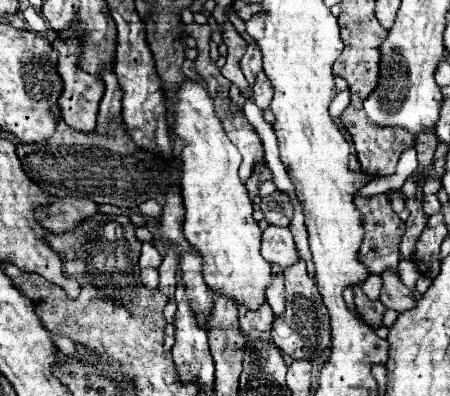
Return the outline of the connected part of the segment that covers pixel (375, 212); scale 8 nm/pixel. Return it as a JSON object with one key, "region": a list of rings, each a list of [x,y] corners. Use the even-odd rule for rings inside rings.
{"region":[[[384,194],[370,196],[370,198],[356,196],[354,204],[362,212],[364,230],[366,230],[366,236],[364,236],[364,242],[362,242],[362,248],[360,248],[360,260],[368,266],[370,274],[382,274],[382,272],[398,274],[398,262],[400,262],[400,250],[398,248],[400,248],[400,240],[402,240],[406,224],[392,210],[392,206],[390,206],[390,202],[386,200]]]}

